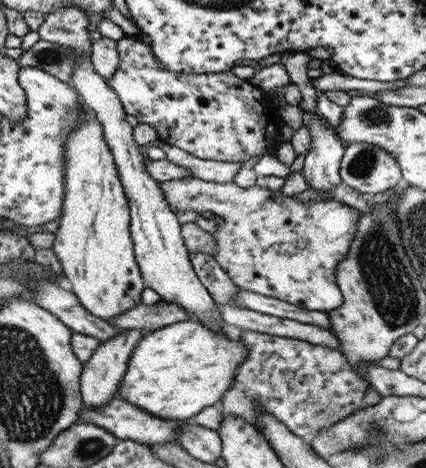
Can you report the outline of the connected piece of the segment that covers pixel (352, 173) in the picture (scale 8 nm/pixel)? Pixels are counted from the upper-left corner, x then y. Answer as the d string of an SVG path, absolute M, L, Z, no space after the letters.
M353 142L344 147L339 176L343 184L359 194L382 193L402 183L393 154L365 142Z

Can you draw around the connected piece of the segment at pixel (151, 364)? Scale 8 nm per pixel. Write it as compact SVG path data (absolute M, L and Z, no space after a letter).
M195 320L174 322L145 332L127 360L127 368L115 396L159 418L189 420L206 406L213 406L225 394L225 390L232 386L239 364L247 355L245 344L240 340L229 340L225 333L217 333Z

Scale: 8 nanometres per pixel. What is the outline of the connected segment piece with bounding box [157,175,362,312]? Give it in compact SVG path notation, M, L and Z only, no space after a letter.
M189 175L181 180L158 182L157 185L174 213L188 210L198 214L209 212L224 220L210 233L215 251L211 255L237 288L273 297L303 310L328 312L341 306L342 296L336 284L336 267L345 258L362 216L355 208L334 199L313 199L301 203L292 196L283 196L281 189L269 190L257 185L240 188L233 181L217 183Z

